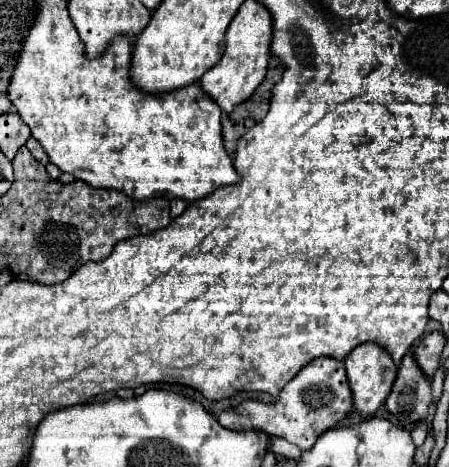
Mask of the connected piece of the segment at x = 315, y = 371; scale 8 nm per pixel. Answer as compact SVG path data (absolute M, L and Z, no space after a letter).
M321 357L317 361L311 361L305 369L297 373L285 385L277 401L257 401L257 399L245 399L237 407L227 407L221 413L215 415L215 419L227 427L227 429L243 429L243 417L245 417L245 429L261 429L273 437L283 437L289 443L297 445L299 449L309 449L321 433L335 427L339 419L343 419L351 411L351 393L349 383L345 377L345 367L341 361L333 361L329 357Z

